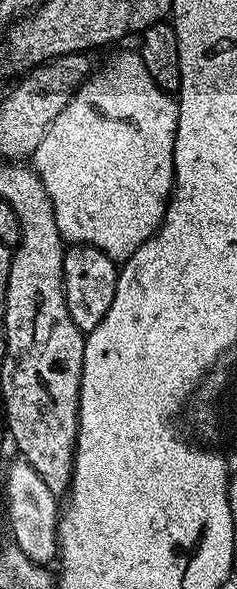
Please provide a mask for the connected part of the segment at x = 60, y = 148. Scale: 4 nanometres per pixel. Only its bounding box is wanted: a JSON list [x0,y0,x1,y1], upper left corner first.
[33,51,179,261]

